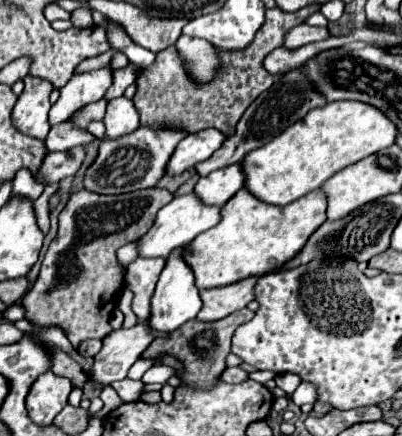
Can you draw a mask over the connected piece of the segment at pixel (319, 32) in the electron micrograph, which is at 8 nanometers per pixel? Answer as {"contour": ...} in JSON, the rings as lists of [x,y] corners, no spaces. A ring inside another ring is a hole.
{"contour":[[[301,24],[293,30],[289,30],[289,34],[285,36],[285,48],[297,48],[301,44],[307,42],[317,42],[317,40],[327,40],[331,36],[329,28],[319,28],[319,26],[309,26],[309,24]]]}

